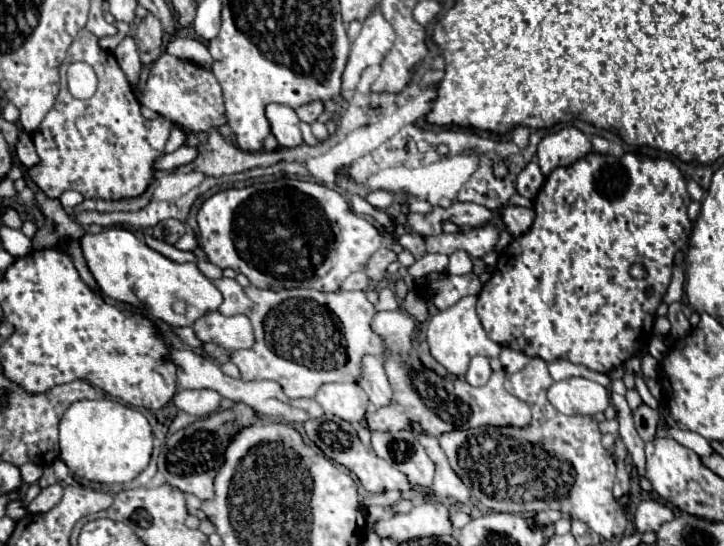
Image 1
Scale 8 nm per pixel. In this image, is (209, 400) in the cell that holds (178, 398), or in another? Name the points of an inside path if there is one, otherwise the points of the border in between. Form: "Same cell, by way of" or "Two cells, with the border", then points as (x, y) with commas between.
Same cell, by way of (203, 403)

